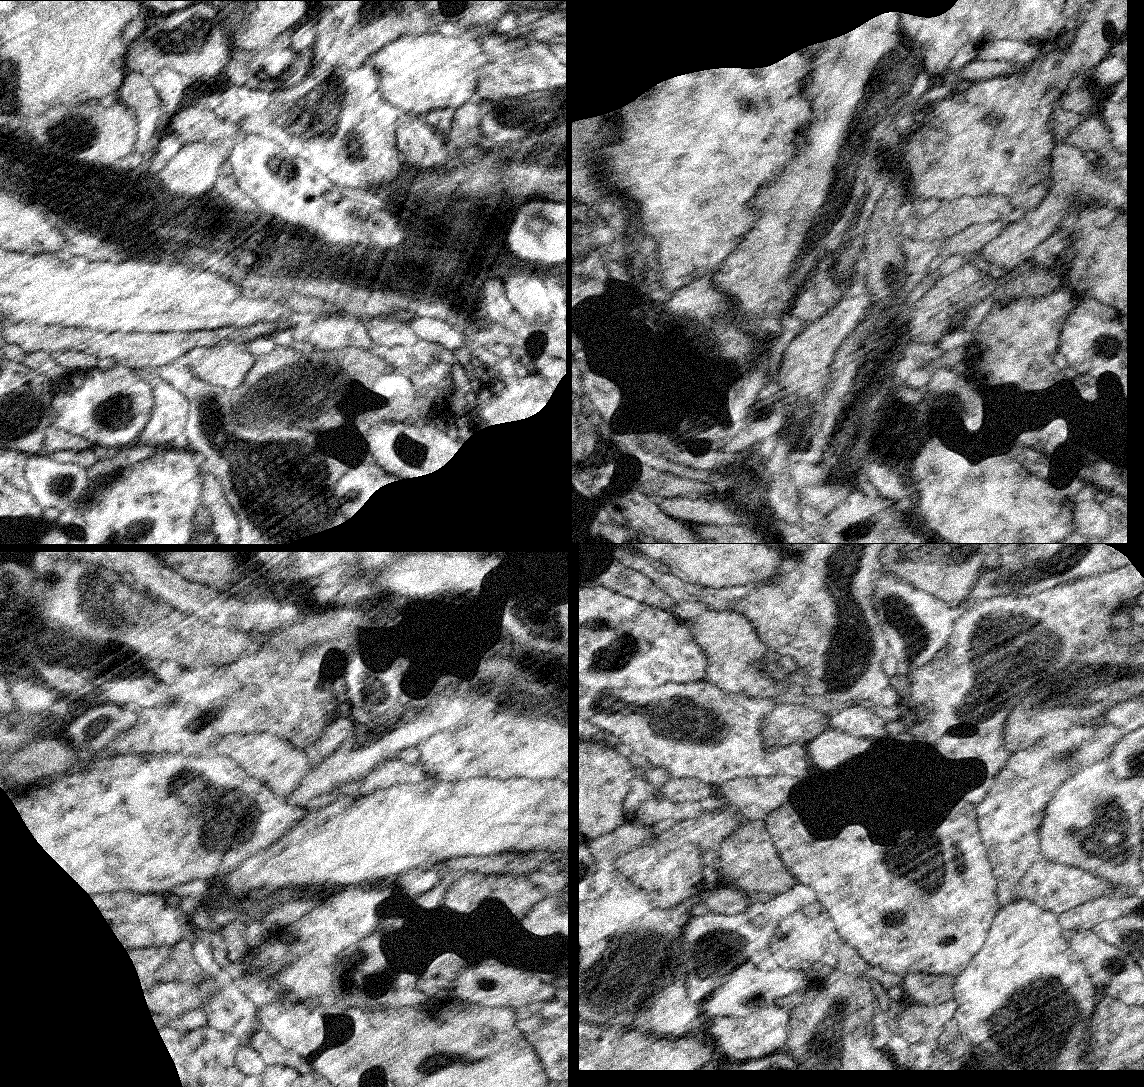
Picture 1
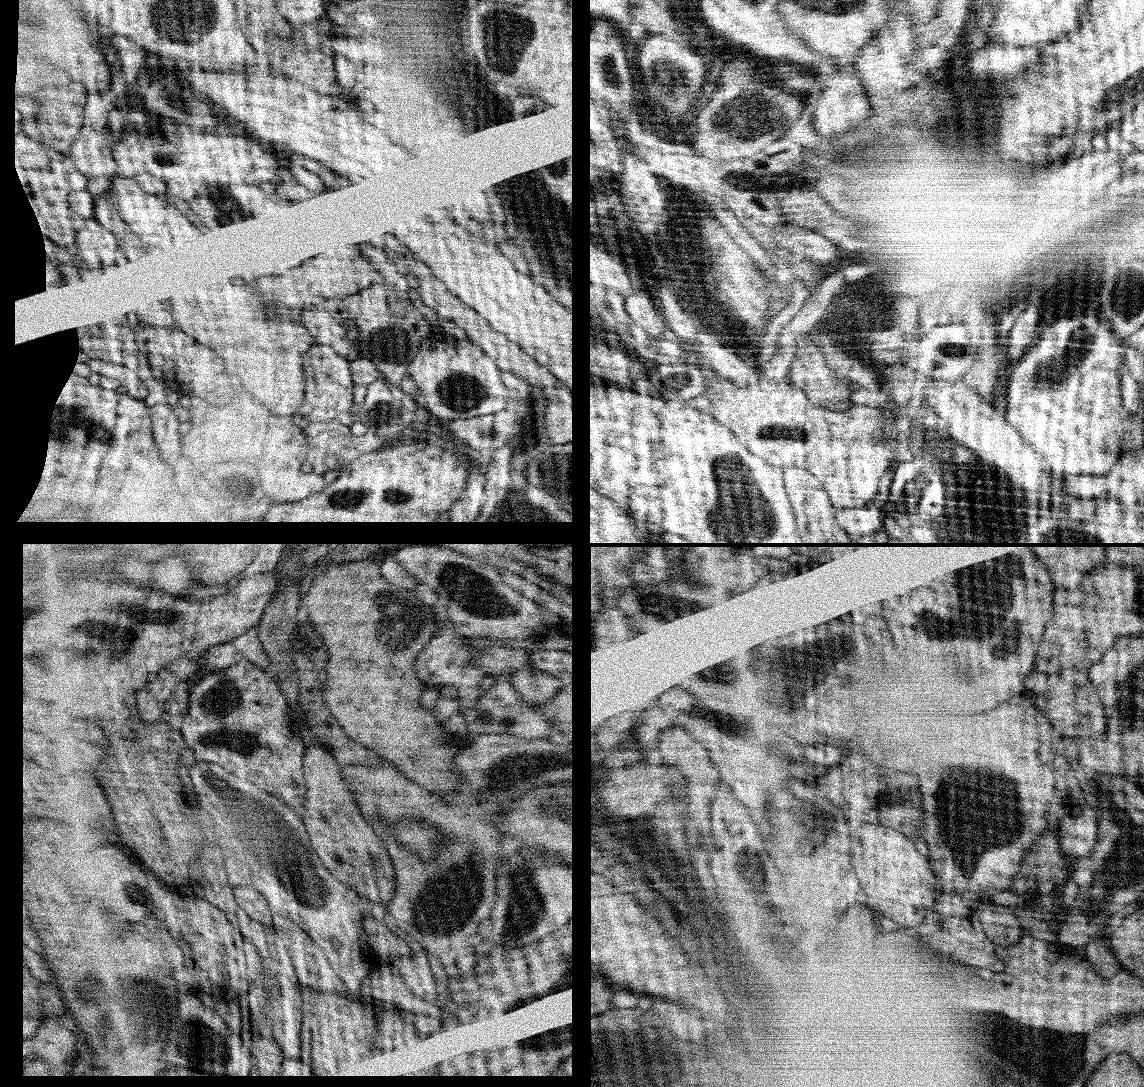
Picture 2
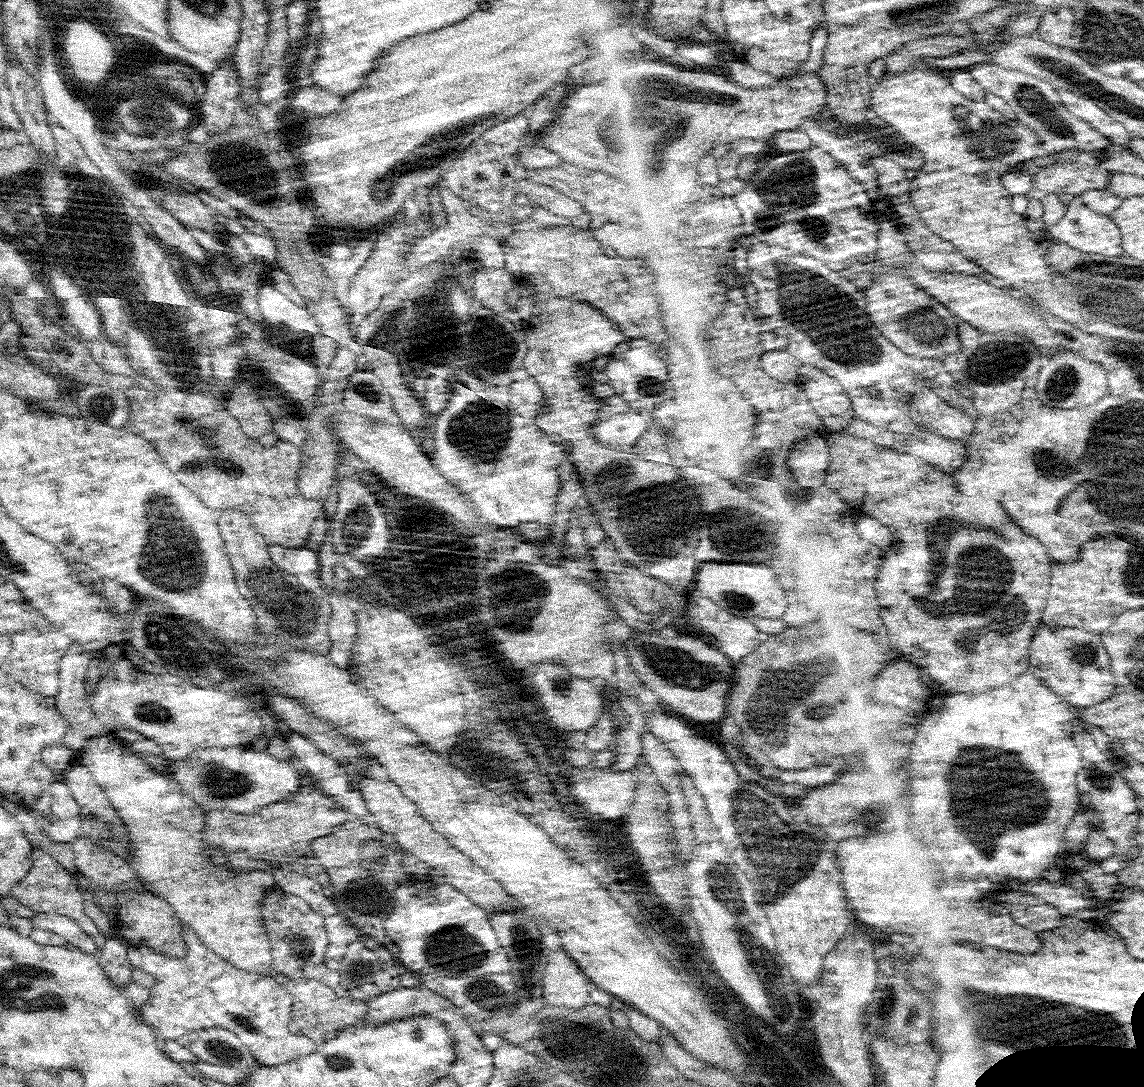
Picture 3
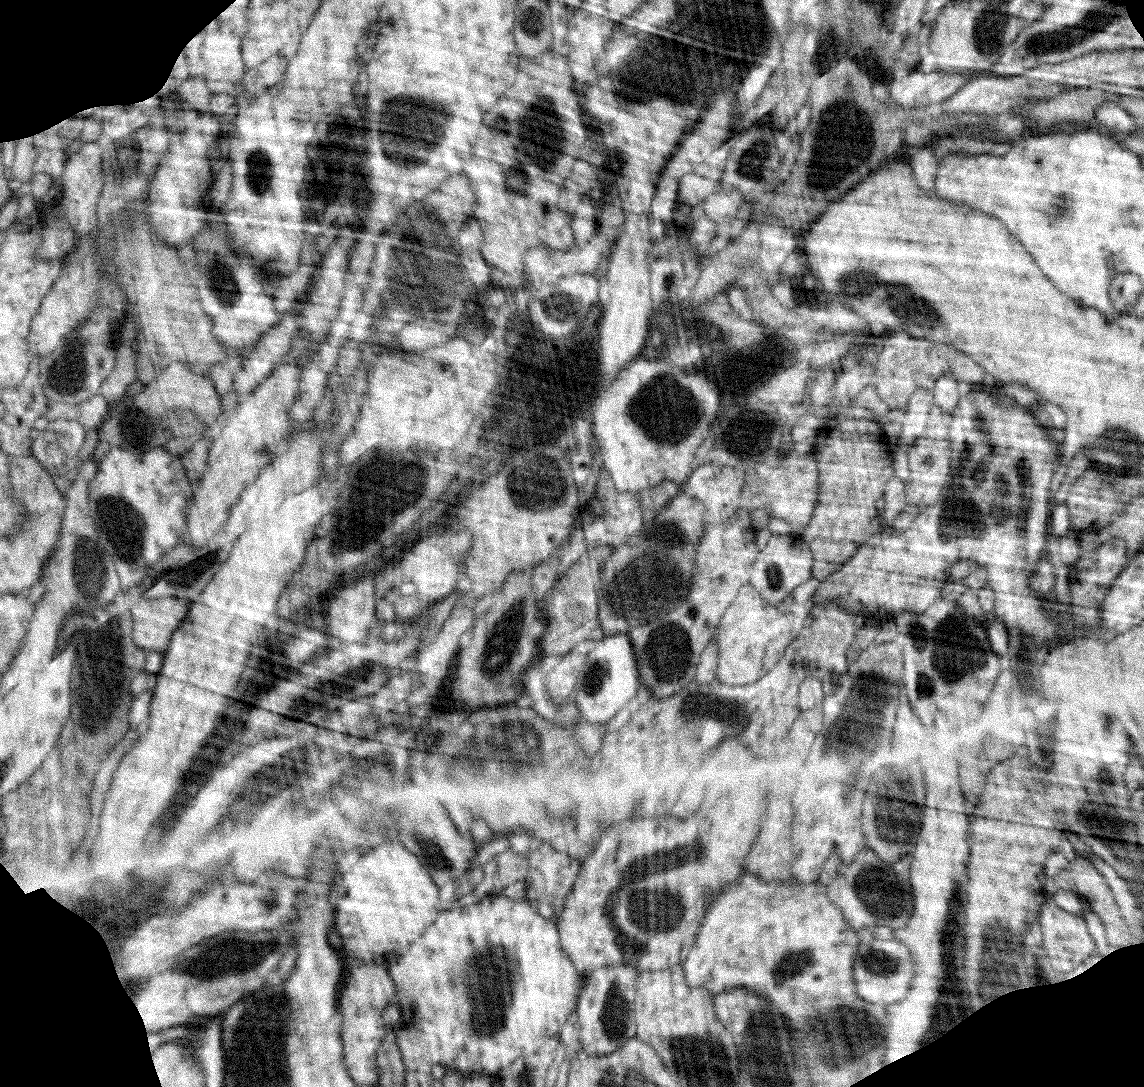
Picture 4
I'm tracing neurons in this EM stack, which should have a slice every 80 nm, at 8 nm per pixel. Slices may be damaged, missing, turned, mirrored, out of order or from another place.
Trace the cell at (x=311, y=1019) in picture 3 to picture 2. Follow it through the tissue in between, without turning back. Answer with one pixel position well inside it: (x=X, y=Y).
(x=333, y=447)

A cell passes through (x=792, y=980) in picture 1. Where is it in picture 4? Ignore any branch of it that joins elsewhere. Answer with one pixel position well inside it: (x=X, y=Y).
(x=607, y=685)

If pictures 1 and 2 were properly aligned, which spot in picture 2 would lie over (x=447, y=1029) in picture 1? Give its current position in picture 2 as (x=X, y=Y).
(x=268, y=326)

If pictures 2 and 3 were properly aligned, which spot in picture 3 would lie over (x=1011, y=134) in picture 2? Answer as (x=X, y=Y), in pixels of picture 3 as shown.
(x=345, y=175)

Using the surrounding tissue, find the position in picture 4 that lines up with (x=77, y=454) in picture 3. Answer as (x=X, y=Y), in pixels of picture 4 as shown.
(x=477, y=9)

